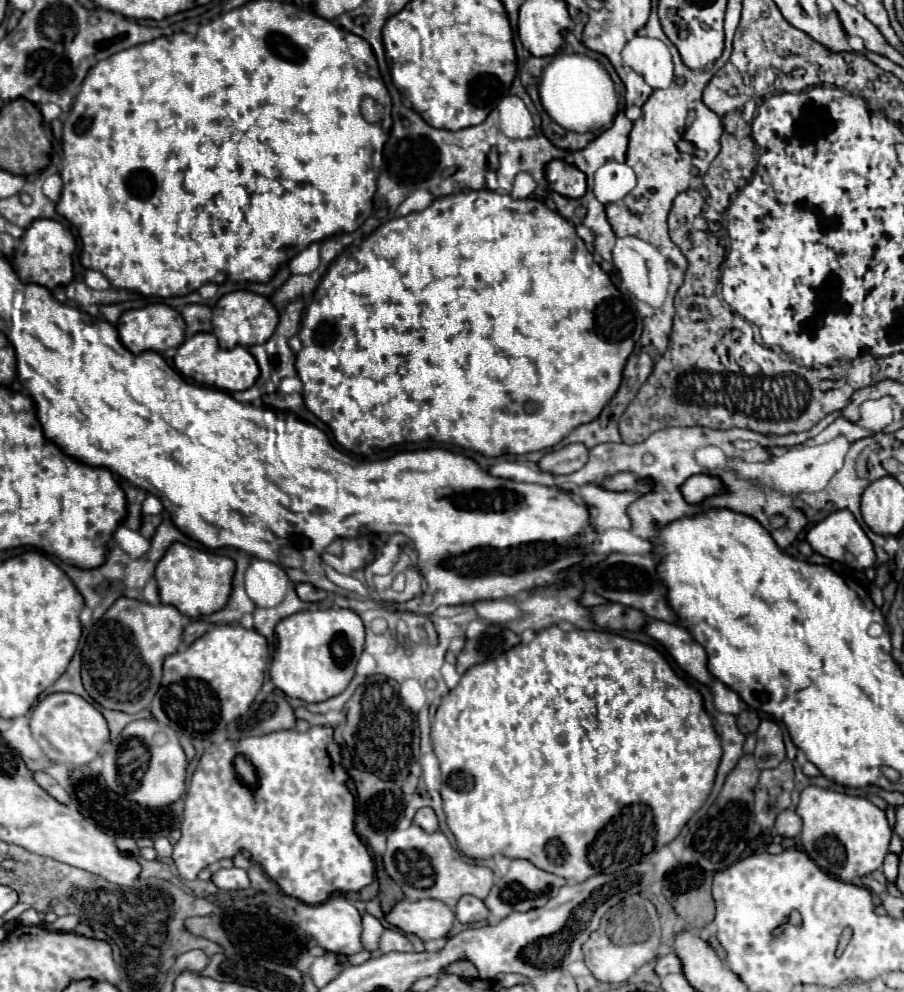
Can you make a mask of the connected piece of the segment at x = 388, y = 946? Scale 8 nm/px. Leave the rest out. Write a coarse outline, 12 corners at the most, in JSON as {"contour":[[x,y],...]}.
{"contour":[[385,930],[379,950],[413,952],[413,944],[397,930]]}

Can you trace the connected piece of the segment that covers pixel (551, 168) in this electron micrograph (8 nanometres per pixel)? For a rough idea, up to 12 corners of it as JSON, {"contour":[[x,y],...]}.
{"contour":[[565,160],[547,164],[549,188],[567,198],[585,194],[585,174]]}

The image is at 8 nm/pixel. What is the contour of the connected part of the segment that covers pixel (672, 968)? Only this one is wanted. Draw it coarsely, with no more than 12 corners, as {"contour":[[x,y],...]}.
{"contour":[[675,952],[657,962],[655,972],[667,976],[683,972],[683,964]]}

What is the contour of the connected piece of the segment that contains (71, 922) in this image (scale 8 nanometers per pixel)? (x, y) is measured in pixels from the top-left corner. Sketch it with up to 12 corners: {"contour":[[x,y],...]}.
{"contour":[[75,914],[61,916],[49,930],[57,932],[73,932],[79,924],[79,918]]}

